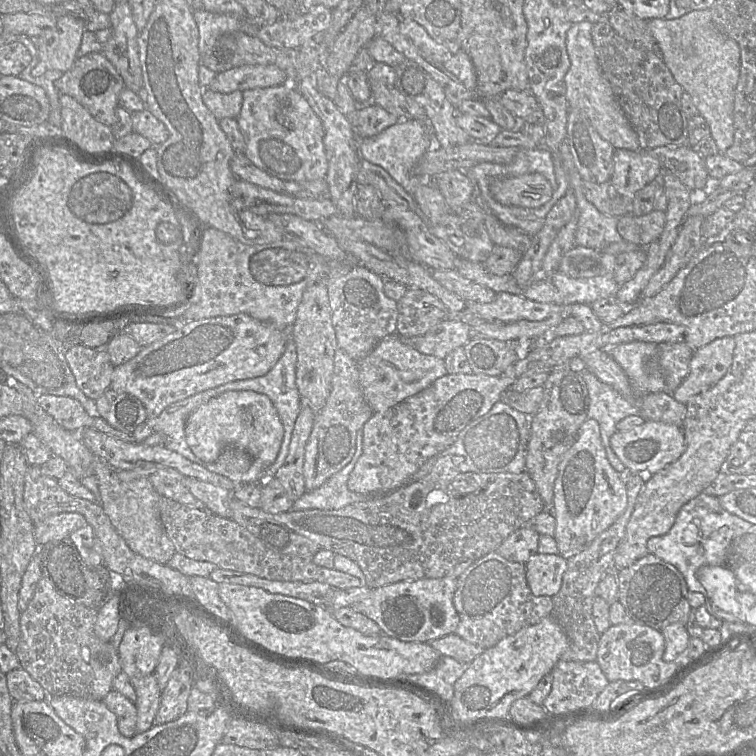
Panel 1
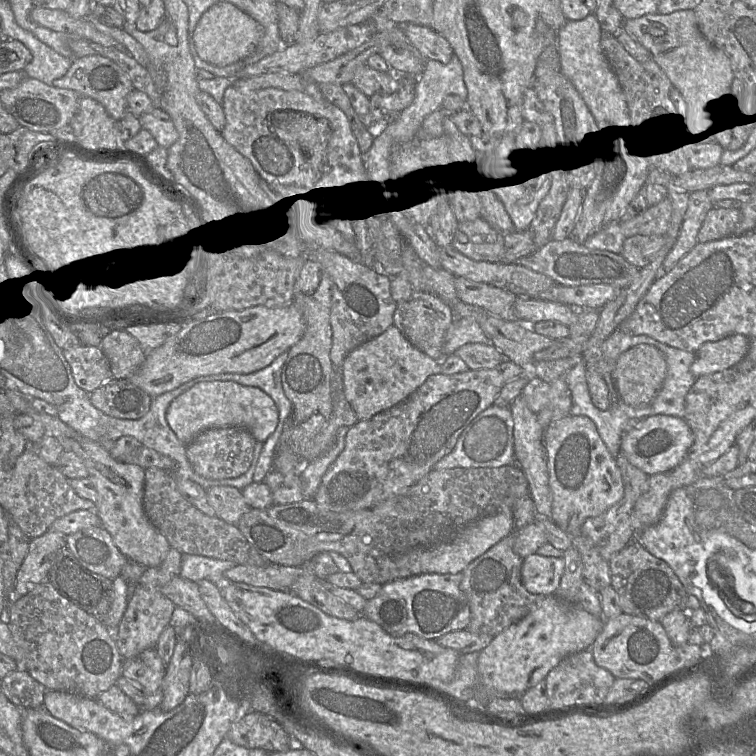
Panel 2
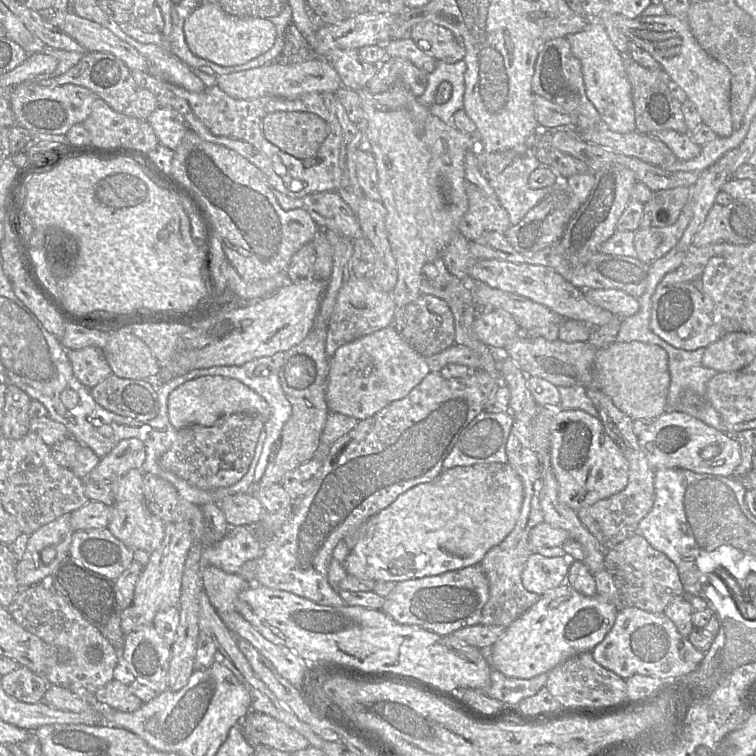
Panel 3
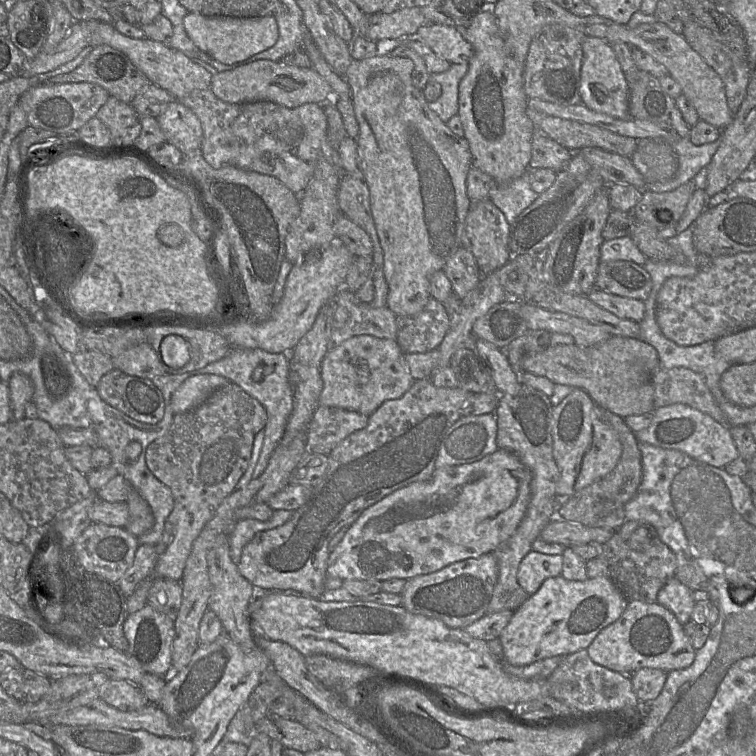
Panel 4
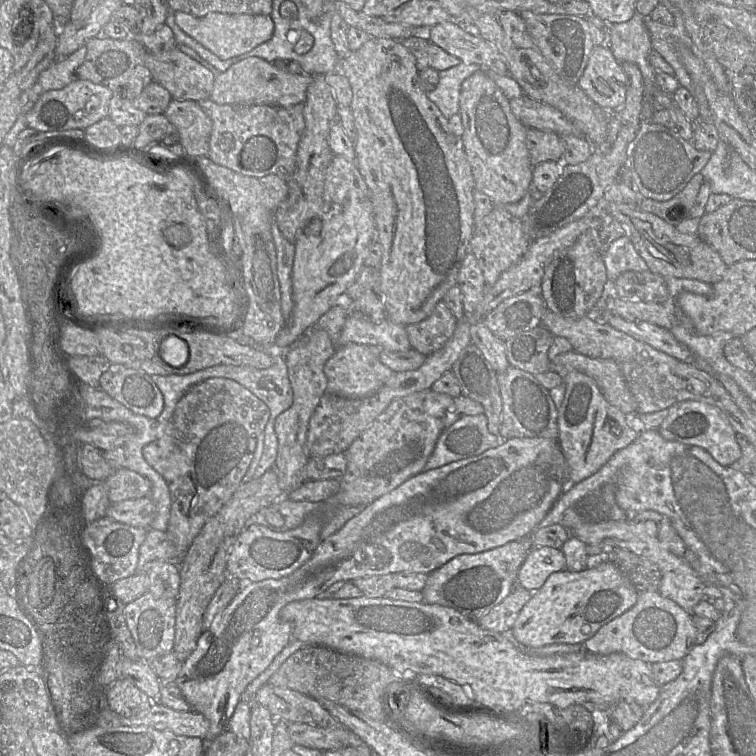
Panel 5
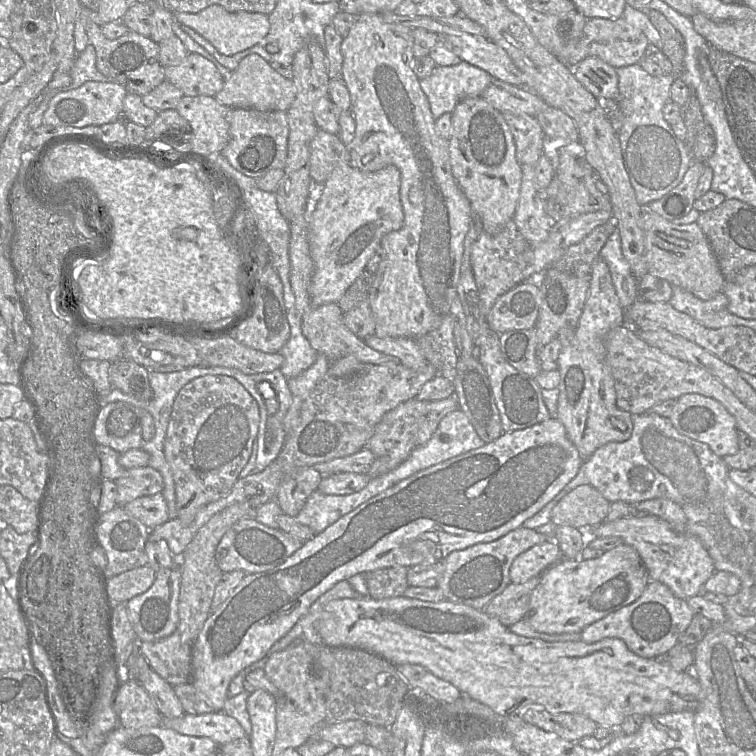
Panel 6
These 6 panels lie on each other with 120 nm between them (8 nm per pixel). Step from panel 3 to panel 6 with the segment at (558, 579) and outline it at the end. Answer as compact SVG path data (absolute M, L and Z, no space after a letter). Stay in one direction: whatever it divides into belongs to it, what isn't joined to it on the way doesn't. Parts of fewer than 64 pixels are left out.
M555 539L537 544L518 555L510 567L510 581L524 583L540 576L545 570L562 559L562 553Z

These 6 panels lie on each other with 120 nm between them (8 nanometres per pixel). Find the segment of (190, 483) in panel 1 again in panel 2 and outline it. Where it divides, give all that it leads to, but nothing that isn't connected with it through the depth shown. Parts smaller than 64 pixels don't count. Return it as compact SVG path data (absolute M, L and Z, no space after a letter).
M214 486L206 490L209 504L216 517L228 524L237 525L241 516L251 507L246 503L241 490L232 486Z

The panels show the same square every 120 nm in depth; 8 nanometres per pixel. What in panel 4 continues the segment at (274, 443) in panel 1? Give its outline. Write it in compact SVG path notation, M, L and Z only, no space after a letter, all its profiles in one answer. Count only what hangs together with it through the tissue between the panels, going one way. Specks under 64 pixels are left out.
M214 374L189 377L172 394L173 413L182 414L195 409L228 383L230 381L227 378Z

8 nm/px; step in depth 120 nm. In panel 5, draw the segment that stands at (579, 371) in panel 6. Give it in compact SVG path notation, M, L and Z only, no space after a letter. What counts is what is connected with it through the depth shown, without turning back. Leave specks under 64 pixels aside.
M579 371L563 375L565 393L557 410L558 444L569 468L569 484L595 474L619 450L630 445L638 433L629 425L628 415L611 405L596 382Z

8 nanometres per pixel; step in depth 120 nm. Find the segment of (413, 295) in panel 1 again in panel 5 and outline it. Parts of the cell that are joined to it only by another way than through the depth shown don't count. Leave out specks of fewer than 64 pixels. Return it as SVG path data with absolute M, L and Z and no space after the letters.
M439 301L431 315L405 326L411 348L429 356L439 350L452 336L457 321L443 301Z

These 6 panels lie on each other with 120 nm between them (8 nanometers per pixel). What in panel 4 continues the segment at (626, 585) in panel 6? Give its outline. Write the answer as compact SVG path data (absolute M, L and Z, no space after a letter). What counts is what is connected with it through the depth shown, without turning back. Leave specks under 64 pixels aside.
M557 576L546 579L539 590L513 612L499 638L505 660L514 666L526 666L554 656L566 656L587 649L599 632L616 621L628 605L628 600L609 577L588 578L583 581L567 580Z

